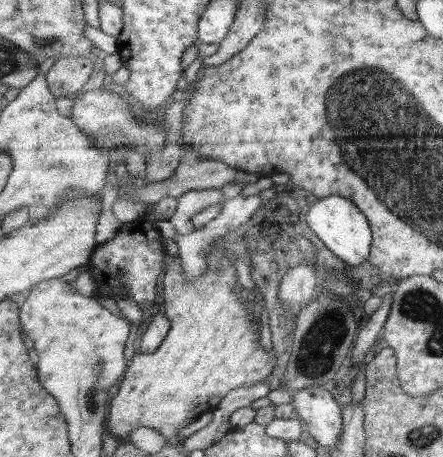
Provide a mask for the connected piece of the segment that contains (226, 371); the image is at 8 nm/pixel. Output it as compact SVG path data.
M241 230L238 232L234 232L234 234L225 235L219 243L215 243L215 245L211 245L211 249L209 249L209 253L207 253L207 270L201 275L197 277L197 279L193 279L193 281L187 281L183 276L182 268L181 268L181 259L179 256L176 258L176 262L172 262L170 266L168 266L168 270L164 270L162 275L163 285L164 285L164 303L162 304L162 312L165 316L170 320L170 329L167 333L167 336L162 340L160 347L156 349L154 353L144 354L144 353L136 353L131 361L128 363L128 367L126 371L123 373L123 378L119 381L120 387L116 392L116 395L108 401L109 406L109 414L107 415L105 427L106 431L108 431L113 437L117 440L126 440L129 435L137 428L137 427L151 427L156 431L159 431L167 440L170 441L181 441L178 436L178 431L190 423L194 422L196 417L203 413L204 411L213 411L218 407L218 404L223 400L223 397L230 393L233 389L238 389L240 387L250 387L255 383L258 383L265 377L268 377L274 370L276 366L276 354L272 349L270 352L265 351L264 348L260 345L260 327L257 327L255 323L253 323L253 315L251 315L251 311L247 309L247 305L241 301L241 298L237 293L235 293L235 287L238 286L238 276L236 269L231 263L232 254L235 253L239 255L246 265L248 265L248 254L251 246L247 246L241 240L241 236L245 233L241 233Z

